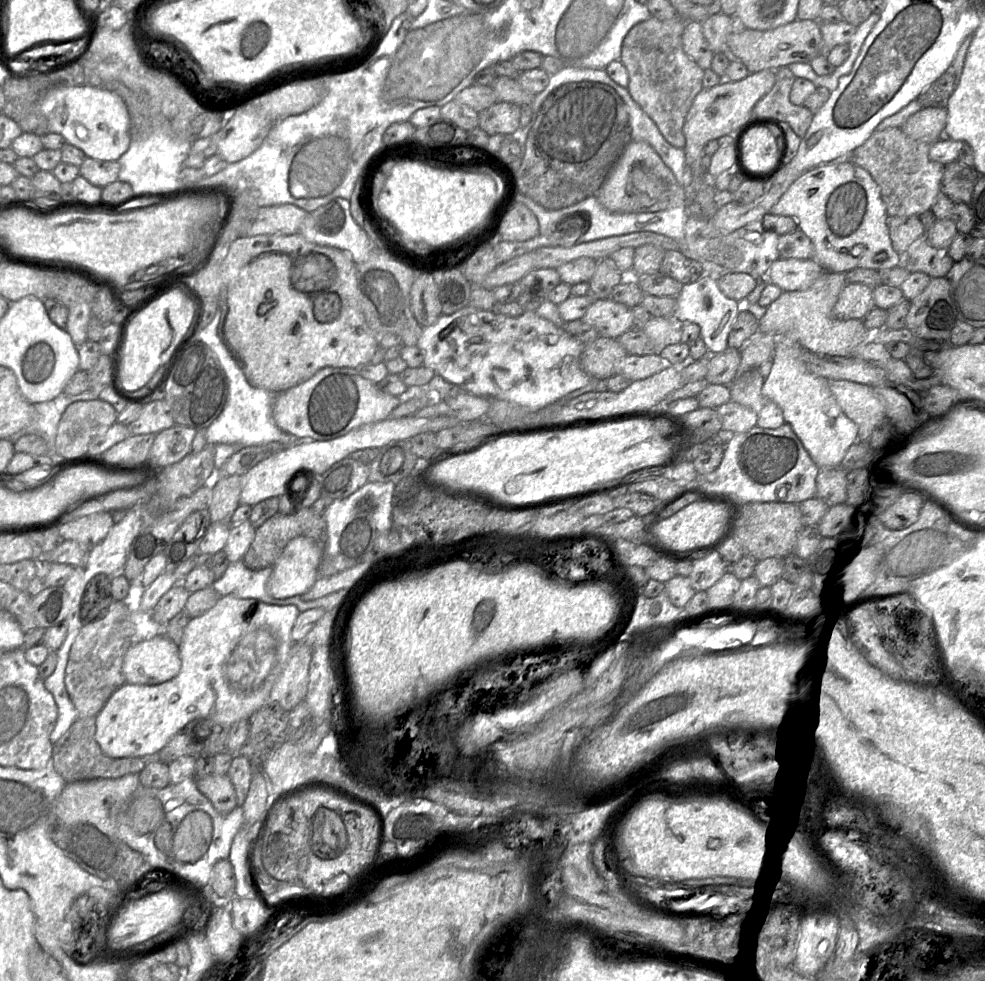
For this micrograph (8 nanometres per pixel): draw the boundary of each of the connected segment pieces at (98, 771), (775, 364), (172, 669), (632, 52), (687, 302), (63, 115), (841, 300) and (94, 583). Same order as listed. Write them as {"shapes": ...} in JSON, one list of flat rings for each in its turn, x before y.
{"shapes":[[[95,717,77,718,60,739,52,745,51,765,67,783,95,779,116,779,128,774,139,774,149,759,111,758,105,755,95,739]],[[774,334,773,336,772,368,770,374,764,380,762,395,781,408,785,422,791,425,794,433,818,468,840,466,849,447,857,441,856,425,844,414,831,393,830,381,822,376,809,373,797,364,797,347,802,346,785,335]],[[165,635,136,640,126,650,122,672,126,683,158,685,173,679,180,671,178,645]],[[653,16,634,25,626,34,620,61,629,74,627,89,633,100,653,120,663,137,684,149,684,123,692,103,703,87,704,71,683,49,686,21,680,16,660,20]],[[705,274,697,281,682,285,676,297,674,320,679,323,691,322,700,327,700,337,708,348,709,355,715,355,728,349,727,339,732,324,742,303,726,297,719,289,715,275]],[[91,85,54,87,41,99,40,111,48,121,50,133,63,136,88,158,118,161,131,144,130,116,124,101,103,88]],[[846,283,834,306,834,314,844,320,861,320,873,307,873,288,862,283]],[[97,574,92,577,84,589,79,616,82,624,102,619,114,601,110,587,111,577]]]}

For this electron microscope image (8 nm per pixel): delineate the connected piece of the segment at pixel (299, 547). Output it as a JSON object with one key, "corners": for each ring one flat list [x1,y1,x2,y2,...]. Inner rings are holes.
{"corners":[[305,536,290,540,266,582,266,592,274,598,285,599,309,591,318,578,322,550,316,542]]}

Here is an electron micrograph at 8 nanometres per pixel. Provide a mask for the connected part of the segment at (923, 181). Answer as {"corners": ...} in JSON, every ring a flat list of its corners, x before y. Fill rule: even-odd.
{"corners":[[889,127,875,131,863,144,851,153,851,160,867,170,881,189,888,216,919,216,931,206,940,192,944,166,929,158,929,143,908,137,900,127]]}

